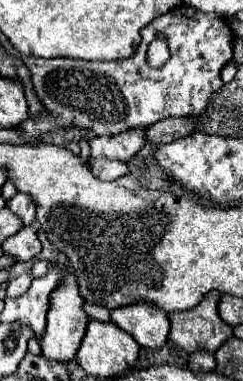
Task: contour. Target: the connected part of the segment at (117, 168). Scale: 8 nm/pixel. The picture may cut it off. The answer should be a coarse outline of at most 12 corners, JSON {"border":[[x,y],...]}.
{"border":[[98,158],[90,166],[102,180],[114,180],[128,172],[124,162]]}

